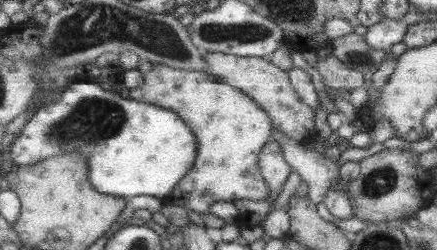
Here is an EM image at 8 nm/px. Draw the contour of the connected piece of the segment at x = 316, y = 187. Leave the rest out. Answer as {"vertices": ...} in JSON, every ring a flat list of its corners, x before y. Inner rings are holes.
{"vertices":[[274,126,271,127,269,139,280,146,284,161,306,184,307,198,315,204,322,202,325,193,339,181,338,164,325,158,319,148,304,149]]}

